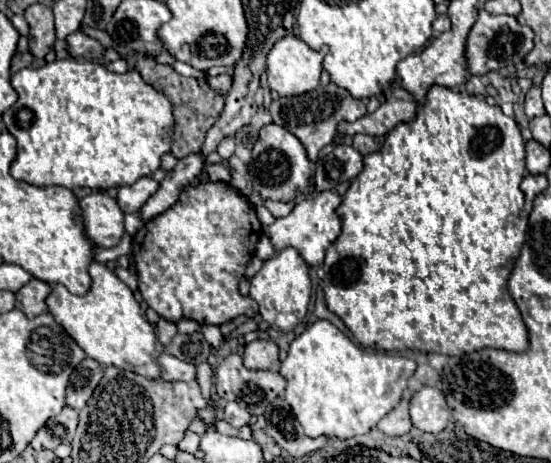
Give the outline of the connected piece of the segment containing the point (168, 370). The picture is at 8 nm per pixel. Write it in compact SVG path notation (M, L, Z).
M162 354L160 356L160 366L162 366L162 378L164 380L194 380L196 378L196 366L184 360L174 358L172 354Z

